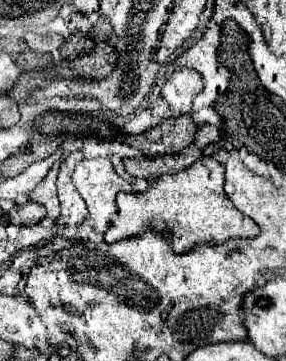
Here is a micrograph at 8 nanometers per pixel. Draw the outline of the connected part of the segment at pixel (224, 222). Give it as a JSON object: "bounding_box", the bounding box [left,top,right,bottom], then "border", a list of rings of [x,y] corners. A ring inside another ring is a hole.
{"bounding_box":[104,156,258,254],"border":[[[202,156],[190,168],[178,174],[166,174],[154,182],[144,194],[118,194],[118,222],[106,230],[104,240],[114,244],[118,240],[134,238],[142,230],[168,232],[172,240],[172,250],[182,254],[192,248],[192,244],[204,242],[226,242],[230,238],[254,238],[258,236],[258,224],[244,216],[222,190],[224,186],[224,166],[210,156]]]}

